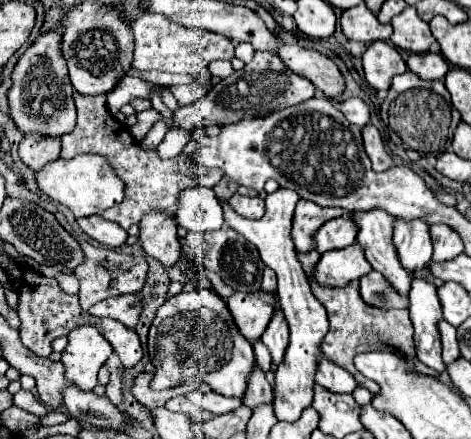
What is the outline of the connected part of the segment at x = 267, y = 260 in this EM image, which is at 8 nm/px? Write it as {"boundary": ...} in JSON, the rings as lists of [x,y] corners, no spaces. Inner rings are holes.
{"boundary":[[[279,187],[275,193],[267,195],[267,211],[257,221],[237,215],[227,201],[223,203],[225,225],[229,225],[237,233],[241,233],[249,243],[253,243],[259,249],[263,263],[267,267],[271,267],[279,279],[277,295],[279,295],[281,309],[287,317],[289,331],[291,331],[289,347],[285,351],[283,363],[275,371],[273,407],[275,407],[275,415],[279,421],[297,421],[301,417],[301,411],[311,405],[313,387],[315,387],[315,373],[317,373],[319,359],[321,359],[321,341],[329,331],[327,311],[311,293],[307,275],[297,259],[297,251],[295,251],[293,241],[291,241],[291,219],[293,219],[293,211],[295,211],[295,205],[299,199],[301,197],[293,189]]]}

